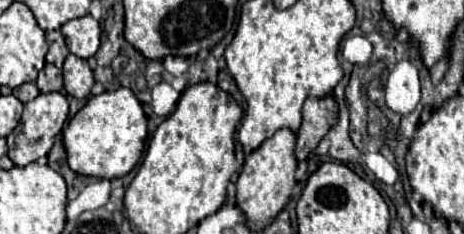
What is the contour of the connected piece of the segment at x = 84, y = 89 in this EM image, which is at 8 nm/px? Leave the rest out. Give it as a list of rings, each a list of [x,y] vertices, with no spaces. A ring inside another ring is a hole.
[[[70,54],[64,62],[64,92],[74,98],[88,98],[92,86],[94,76],[88,62]]]

